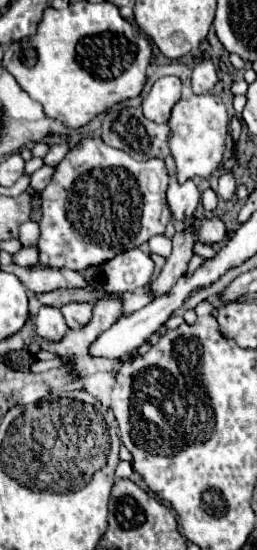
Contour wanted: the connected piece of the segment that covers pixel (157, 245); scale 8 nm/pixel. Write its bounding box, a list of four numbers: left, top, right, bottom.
[148,235,172,257]

